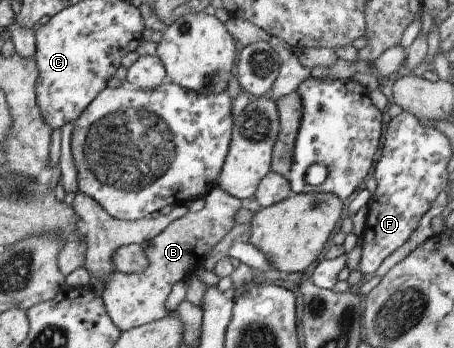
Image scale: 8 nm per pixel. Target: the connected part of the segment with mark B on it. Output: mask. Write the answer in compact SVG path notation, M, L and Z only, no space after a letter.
M218 186L203 197L204 206L197 212L186 212L173 219L160 235L149 239L144 244L144 255L148 259L148 267L142 273L124 275L119 271L112 271L108 281L103 285L101 293L102 304L106 315L121 331L140 327L145 323L162 319L172 315L173 311L165 308L166 297L174 283L180 279L187 279L188 271L192 267L203 265L210 249L228 233L233 226L234 213L240 206L240 200L224 193Z

